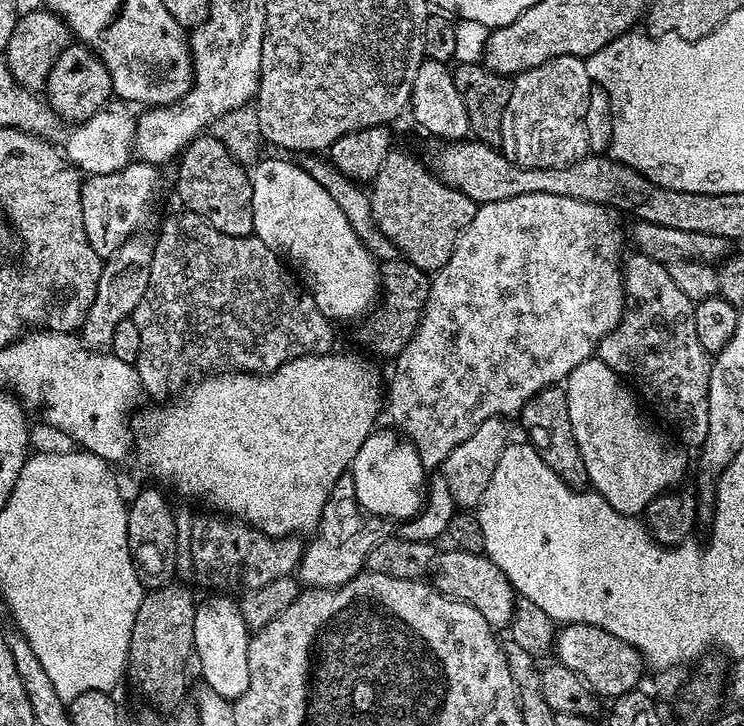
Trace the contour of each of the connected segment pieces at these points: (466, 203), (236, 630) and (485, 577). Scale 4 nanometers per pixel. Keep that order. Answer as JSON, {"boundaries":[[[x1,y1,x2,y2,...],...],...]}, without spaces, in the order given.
{"boundaries":[[[393,150,370,181,370,206,378,230,395,246,403,259,423,272,435,274,450,258,460,236,470,226,478,205,466,194,446,186,427,163,408,152]],[[208,594,196,605,194,614,194,649,195,659,200,659,200,672,204,675,203,683,214,694,235,702,242,694,246,694,246,686,250,686,250,658,248,642,250,629,242,618,239,603,228,594]],[[459,550,441,551,434,565,434,587,444,596,466,602,486,618,493,629,511,625,514,607,514,589,511,582,498,570,498,566,490,557,478,552,462,552]]]}

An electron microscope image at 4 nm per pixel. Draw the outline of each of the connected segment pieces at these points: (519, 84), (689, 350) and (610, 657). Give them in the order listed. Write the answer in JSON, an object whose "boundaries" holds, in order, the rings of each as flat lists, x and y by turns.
{"boundaries":[[[578,56,550,58,542,66,519,72,502,118,499,147,504,156,523,168,561,168,589,155,584,119,592,87,585,61]],[[629,255,623,261,624,269,624,317,618,326,606,338,602,338,598,349,598,358,606,362,621,377,627,378,633,385,640,387,639,395,656,403,660,416,668,424,676,427,679,439,685,445,699,446,706,442,706,430,710,430,710,406,708,391,710,390,710,370,712,360,710,353,698,342,698,330,694,330,694,314,696,304,674,286,674,278,670,278,667,267,649,256]],[[565,624,557,631,554,641,555,659,574,674,578,674,592,687,597,697,615,698,633,691,640,680,640,675,646,672,646,665,640,651,622,638,614,638,606,630,589,624]]]}

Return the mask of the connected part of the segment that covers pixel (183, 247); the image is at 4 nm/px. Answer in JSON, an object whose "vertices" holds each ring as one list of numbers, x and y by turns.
{"vertices":[[180,210,177,216,166,217,164,225,160,228,160,237,155,237,152,245,152,265,150,266,148,289,140,305,132,311,130,319,138,326,138,335,142,340,142,350,138,350,138,358,134,365,136,373,140,376,140,387,147,395,149,392,156,399,153,401,156,402,167,401,173,394,179,393,182,386,187,385,189,381,201,374,215,374,225,370,267,374,281,368,287,360,293,360,299,356,328,354,333,351,333,325,326,313,318,310,314,298,302,287,299,279,285,267,280,257,268,249,266,242,262,242,255,234,251,236,222,234,222,230,214,230,214,226,210,226,210,222,198,218,198,214,187,210]]}

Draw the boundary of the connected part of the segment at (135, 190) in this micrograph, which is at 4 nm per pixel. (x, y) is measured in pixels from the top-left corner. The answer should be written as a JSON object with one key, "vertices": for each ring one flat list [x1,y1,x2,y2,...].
{"vertices":[[130,162,122,170,114,174,98,174,88,176,81,183,80,198,82,200,82,226,86,226,86,238,90,238,90,246,102,258,112,255,122,245,128,241,128,237,133,235,144,224,144,219,148,216,148,207,152,204,152,195,156,192,156,172,157,165,145,164,143,162]]}

